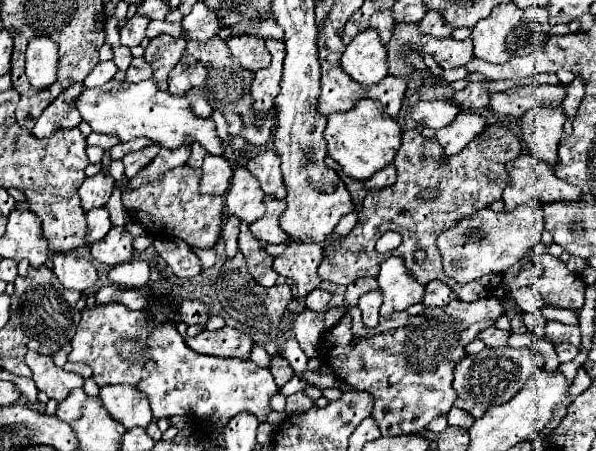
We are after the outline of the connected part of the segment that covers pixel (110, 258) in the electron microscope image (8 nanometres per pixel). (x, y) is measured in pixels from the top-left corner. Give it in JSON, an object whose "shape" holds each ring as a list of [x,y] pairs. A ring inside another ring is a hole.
{"shape":[[[113,226],[107,236],[99,242],[95,242],[91,248],[91,256],[97,260],[97,262],[103,262],[103,264],[111,264],[111,266],[117,266],[117,264],[123,264],[127,260],[131,260],[133,256],[133,236],[119,228],[119,226]]]}

